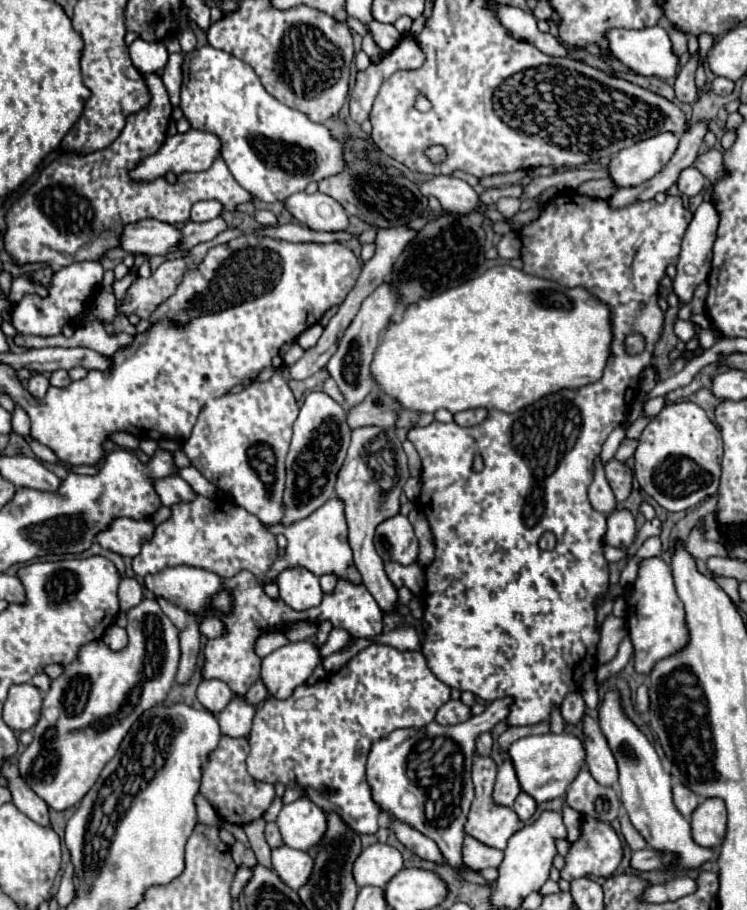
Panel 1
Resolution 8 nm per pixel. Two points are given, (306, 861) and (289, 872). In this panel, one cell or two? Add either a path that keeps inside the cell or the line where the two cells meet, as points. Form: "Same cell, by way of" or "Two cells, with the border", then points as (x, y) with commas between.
Same cell, by way of (297, 864)

